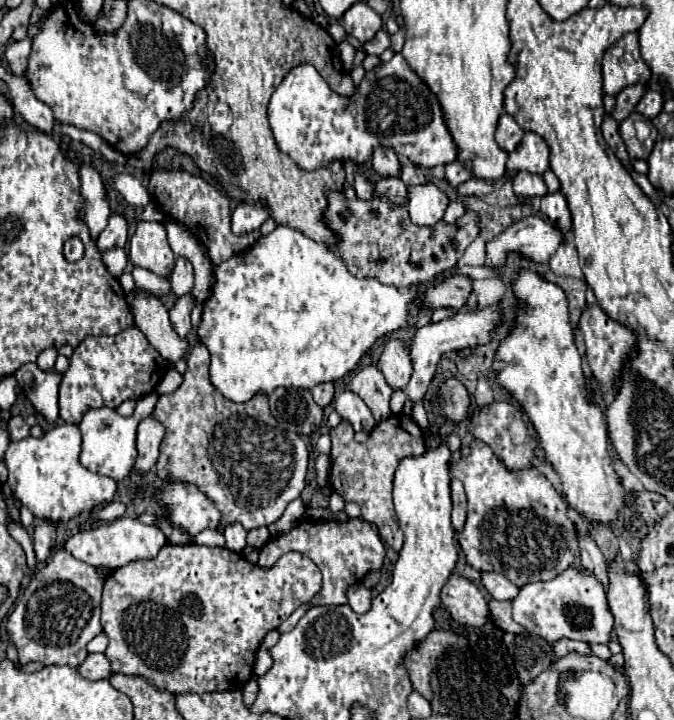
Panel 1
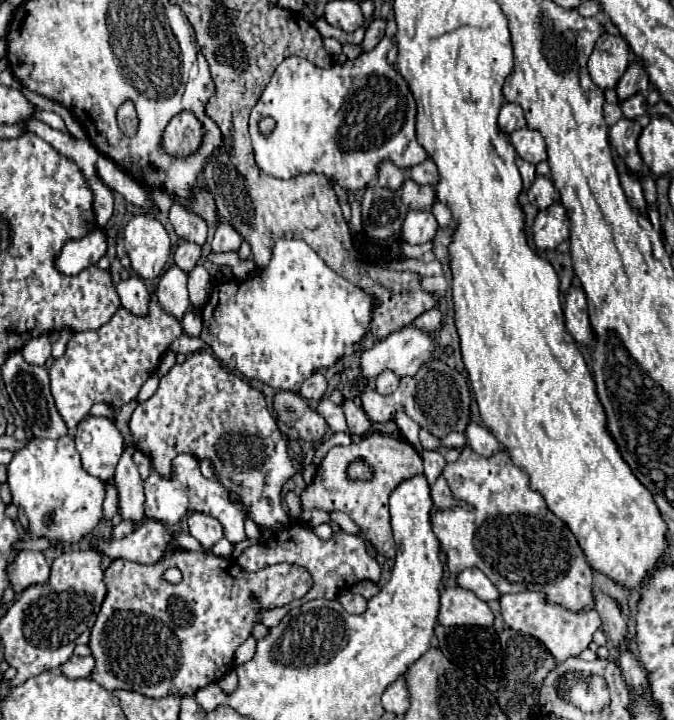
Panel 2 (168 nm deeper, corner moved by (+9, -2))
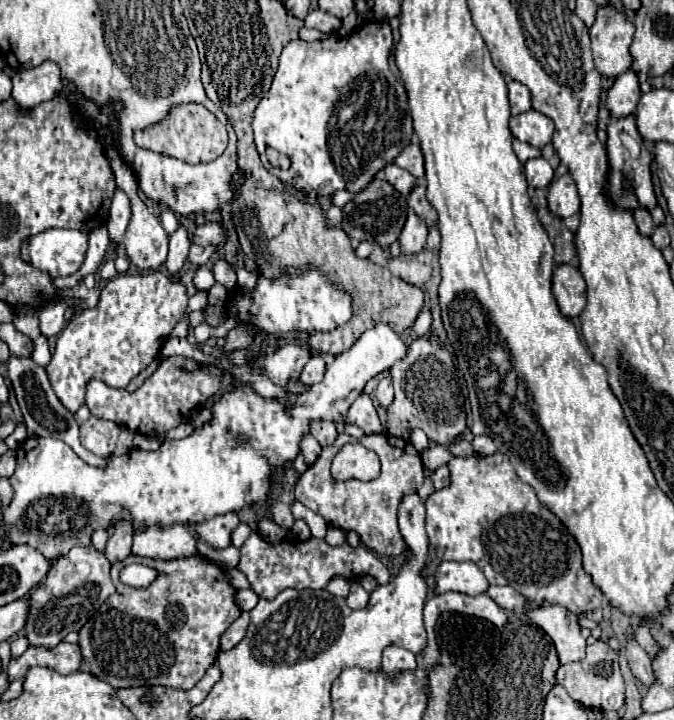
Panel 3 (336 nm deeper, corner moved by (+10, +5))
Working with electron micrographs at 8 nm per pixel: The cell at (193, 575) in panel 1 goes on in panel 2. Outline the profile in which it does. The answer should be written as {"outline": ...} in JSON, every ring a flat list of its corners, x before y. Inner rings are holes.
{"outline":[[171,551,171,553,165,553,157,563,153,565,141,565,141,563,133,563,133,561,123,561,123,559,115,559,107,571,105,571,105,577,103,577,103,583,107,587,107,595,105,595,105,601,101,605,101,611,97,615,97,621,91,629,91,641,89,641,89,647,91,647,91,653,97,661,95,665,95,671,91,673,91,679,95,683,99,683,101,687,109,689,109,691,115,691,115,689,127,689,127,691,137,691,141,695,147,695,147,697,153,697,153,699,161,699,161,697,169,697,169,695,195,695,199,689,211,685,211,683,217,683,219,679,223,679,233,667,235,667,235,651,241,643,245,643,249,637,251,637,251,631,253,631,253,625,261,623,261,611,263,609,275,609,275,607,283,607,283,605,289,605,291,601,297,601,301,597,305,597,309,593,309,589,313,587,313,579,309,575,309,571,305,567,299,567,299,565,291,565,291,563,277,563,277,565,271,565,271,567,265,567,265,569,259,569,255,573,247,573,239,567,239,563,231,557,219,557,215,553,203,553,203,551],[171,567,177,567,183,575,183,581,181,583,169,583,163,579,163,573]]}

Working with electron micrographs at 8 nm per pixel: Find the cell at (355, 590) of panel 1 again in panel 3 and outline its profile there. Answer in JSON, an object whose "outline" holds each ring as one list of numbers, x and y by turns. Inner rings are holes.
{"outline":[[354,582,352,588,350,588,350,594,346,598,348,606,354,608,354,610,358,610,358,608,364,608,368,604,368,600,370,600,370,594,360,586,360,582]]}

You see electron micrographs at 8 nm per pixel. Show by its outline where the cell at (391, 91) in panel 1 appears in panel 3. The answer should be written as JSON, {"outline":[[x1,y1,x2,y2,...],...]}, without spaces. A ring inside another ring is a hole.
{"outline":[[364,20,346,38,330,34,328,38,316,42,288,42,280,54,280,66,272,86,260,100,252,122,254,142,264,168,306,196,332,196,336,190,348,190,356,194,366,188,382,170,380,160,390,164,404,150,404,146,410,144,414,134,404,84,394,78,388,66,390,48,392,30,386,20],[268,146,276,152,288,154,292,158,292,166,288,170,274,168,266,158]]}

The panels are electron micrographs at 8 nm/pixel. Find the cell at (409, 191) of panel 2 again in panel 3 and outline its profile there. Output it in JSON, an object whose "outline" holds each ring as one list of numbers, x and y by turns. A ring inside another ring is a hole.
{"outline":[[422,182,412,190,412,194,410,194,410,198,408,198,408,204,410,204,410,208,426,222,428,228,436,226,438,214,436,214,436,210,432,208,432,204,426,200,426,186,424,186]]}

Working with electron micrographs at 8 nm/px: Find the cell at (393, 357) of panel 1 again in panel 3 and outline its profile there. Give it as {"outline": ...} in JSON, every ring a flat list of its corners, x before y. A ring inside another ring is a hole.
{"outline":[[390,378,380,380,380,384,378,384,378,388,376,388,376,400,378,400,380,408,384,408,384,410,392,404,392,400,394,400,394,390,392,390,392,380,390,380]]}

